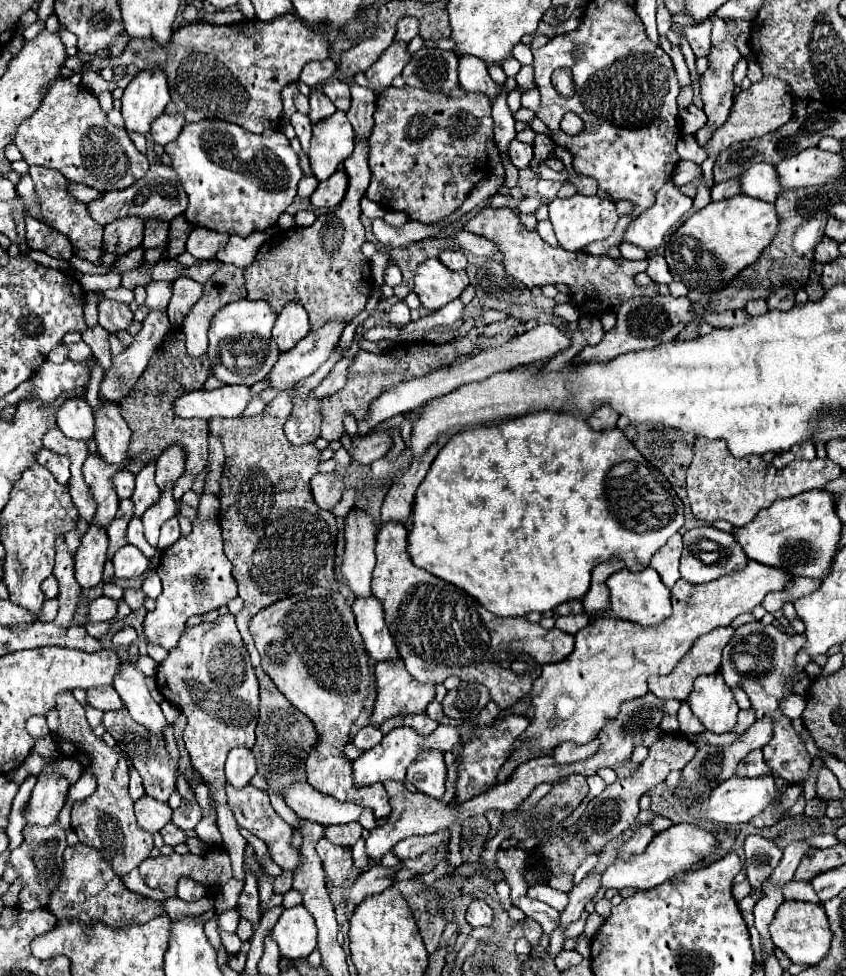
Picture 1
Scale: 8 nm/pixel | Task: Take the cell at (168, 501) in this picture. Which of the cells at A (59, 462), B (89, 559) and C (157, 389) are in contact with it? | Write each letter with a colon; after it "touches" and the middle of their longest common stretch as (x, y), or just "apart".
A: apart
B: apart
C: touches (172, 493)

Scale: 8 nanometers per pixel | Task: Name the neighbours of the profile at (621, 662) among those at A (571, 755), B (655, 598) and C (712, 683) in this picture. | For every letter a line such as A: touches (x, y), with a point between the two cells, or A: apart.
A: touches (571, 742)
B: touches (640, 624)
C: apart

